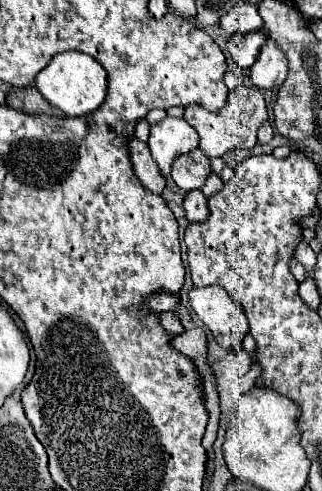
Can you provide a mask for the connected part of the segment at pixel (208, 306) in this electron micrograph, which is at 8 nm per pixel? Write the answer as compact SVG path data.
M223 286L193 288L189 292L189 302L219 346L237 348L243 344L243 338L249 334L247 316L243 308L229 298L229 292Z

